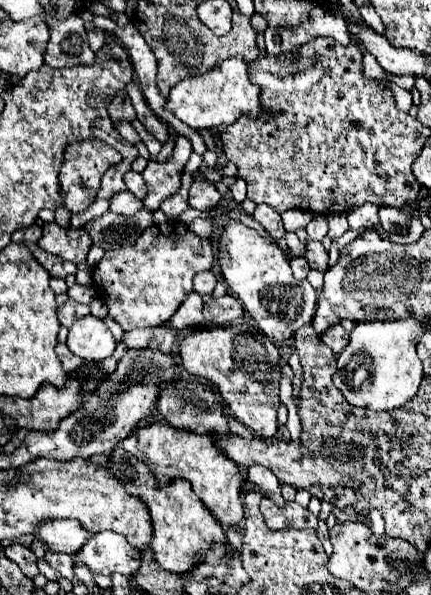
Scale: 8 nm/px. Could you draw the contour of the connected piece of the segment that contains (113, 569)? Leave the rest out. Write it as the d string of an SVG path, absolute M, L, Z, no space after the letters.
M101 531L91 535L89 541L73 555L73 565L75 563L83 563L95 575L121 573L131 577L141 565L141 555L123 535Z

